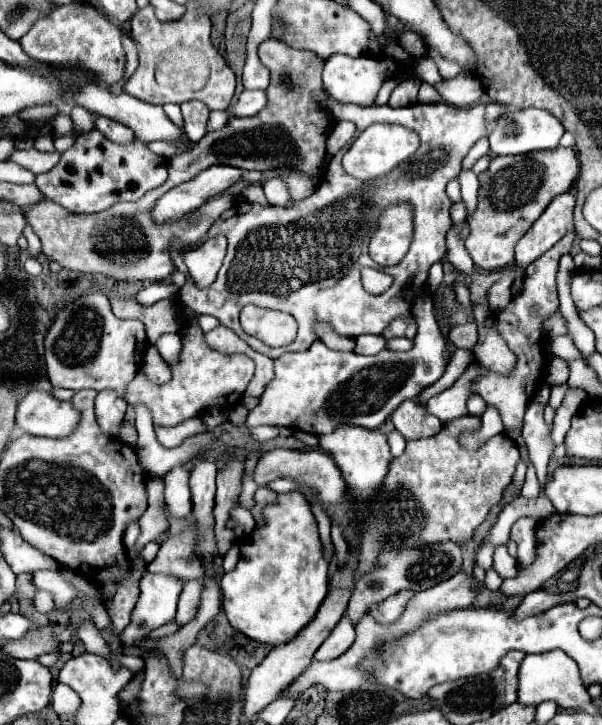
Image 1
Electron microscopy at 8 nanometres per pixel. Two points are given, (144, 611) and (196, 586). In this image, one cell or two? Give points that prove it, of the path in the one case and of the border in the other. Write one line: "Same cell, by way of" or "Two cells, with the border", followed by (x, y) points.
Two cells, with the border (175, 622), (177, 602), (180, 593), (182, 592), (184, 583)

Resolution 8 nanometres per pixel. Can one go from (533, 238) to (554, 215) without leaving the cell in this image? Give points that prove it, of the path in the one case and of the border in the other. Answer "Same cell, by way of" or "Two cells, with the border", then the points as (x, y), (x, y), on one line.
Same cell, by way of (540, 225)

